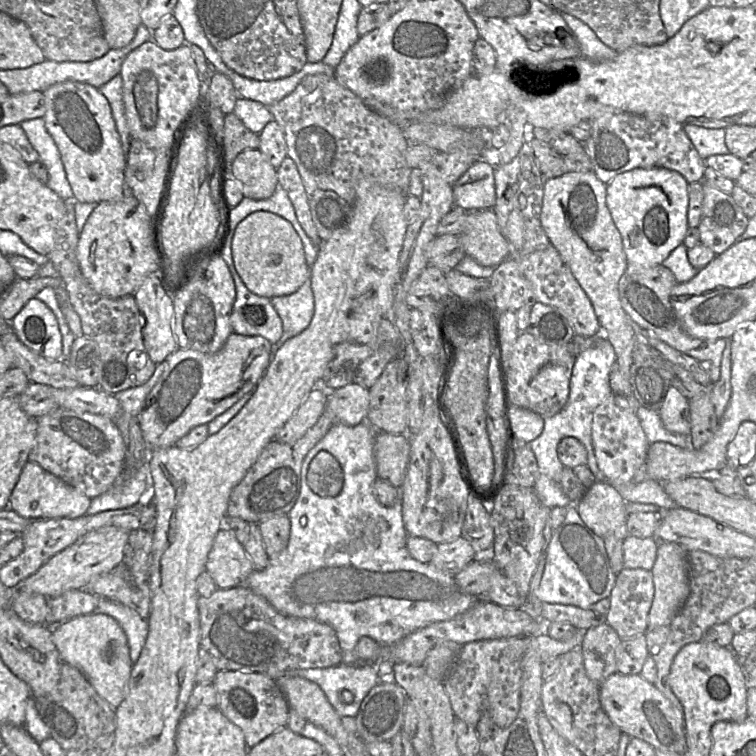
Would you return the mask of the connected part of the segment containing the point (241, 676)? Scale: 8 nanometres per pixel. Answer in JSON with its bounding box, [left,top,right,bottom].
[212,670,290,749]

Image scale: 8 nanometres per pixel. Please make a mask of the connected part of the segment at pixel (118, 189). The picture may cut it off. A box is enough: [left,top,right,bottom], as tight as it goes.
[43,81,126,203]

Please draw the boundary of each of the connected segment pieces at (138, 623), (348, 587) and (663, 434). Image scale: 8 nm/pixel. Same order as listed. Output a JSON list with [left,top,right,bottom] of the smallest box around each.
[[96,597,148,664],[243,422,479,717],[636,406,692,448]]

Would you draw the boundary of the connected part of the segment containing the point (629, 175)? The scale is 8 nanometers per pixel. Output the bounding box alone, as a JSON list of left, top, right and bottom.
[606,167,689,274]

